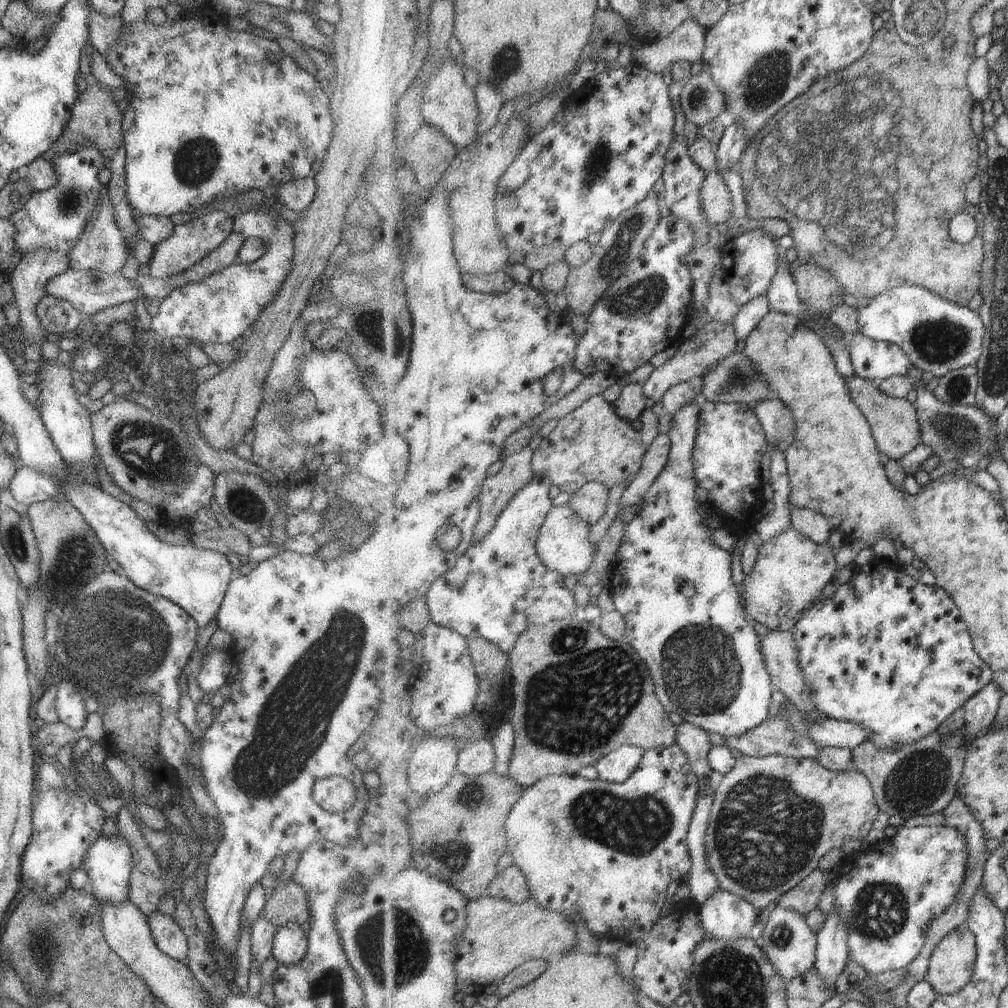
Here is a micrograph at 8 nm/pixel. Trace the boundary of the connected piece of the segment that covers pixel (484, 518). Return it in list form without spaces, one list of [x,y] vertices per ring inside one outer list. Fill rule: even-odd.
[[[507,458],[501,474],[487,477],[487,480],[483,483],[482,495],[480,496],[482,514],[475,531],[477,539],[484,539],[491,534],[499,515],[509,506],[514,496],[535,477],[532,469],[532,458]]]

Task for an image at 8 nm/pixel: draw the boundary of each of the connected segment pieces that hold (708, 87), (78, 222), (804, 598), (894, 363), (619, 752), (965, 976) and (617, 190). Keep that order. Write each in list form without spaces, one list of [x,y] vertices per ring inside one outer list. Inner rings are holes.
[[[700,71],[684,83],[680,104],[687,120],[700,129],[725,112],[725,97],[712,73]]]
[[[84,145],[49,162],[54,168],[56,183],[47,190],[33,191],[27,202],[8,216],[15,227],[14,248],[21,254],[36,248],[58,249],[66,254],[76,243],[100,197],[102,185],[97,172],[105,166],[105,159],[99,149]]]
[[[791,527],[785,529],[781,534],[775,535],[769,540],[763,541],[758,548],[757,562],[751,574],[743,580],[745,607],[751,620],[767,626],[772,631],[792,631],[798,620],[815,603],[821,601],[821,594],[827,588],[827,584],[836,578],[837,562],[835,555],[831,552],[831,545],[827,542],[815,544],[807,535]]]
[[[861,332],[851,336],[848,349],[850,350],[856,374],[876,382],[888,379],[894,375],[907,375],[907,372],[911,370],[911,366],[914,366],[912,360],[898,344],[875,341]]]
[[[621,745],[616,751],[603,757],[596,770],[606,781],[624,783],[637,770],[644,752],[644,748],[637,745]]]
[[[966,925],[951,931],[933,951],[926,980],[939,995],[961,992],[974,978],[978,944]]]
[[[635,60],[617,70],[605,68],[601,74],[593,77],[574,91],[571,94],[571,98],[566,101],[562,110],[558,112],[555,118],[540,133],[531,136],[522,155],[509,167],[509,170],[507,170],[502,181],[499,183],[496,217],[498,218],[498,225],[502,230],[504,245],[510,250],[510,253],[521,252],[525,257],[526,254],[531,254],[535,248],[547,246],[547,244],[555,242],[555,240],[560,240],[561,248],[567,250],[574,244],[587,240],[591,234],[603,232],[615,219],[619,218],[622,212],[637,206],[639,202],[643,202],[651,194],[655,184],[663,178],[667,164],[667,153],[674,142],[673,128],[675,128],[675,124],[677,122],[675,122],[673,102],[669,98],[669,86],[665,84],[661,74],[651,72],[648,68],[635,62]]]

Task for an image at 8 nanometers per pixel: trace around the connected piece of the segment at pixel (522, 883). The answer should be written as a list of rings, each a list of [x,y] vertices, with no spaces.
[[[513,864],[504,871],[498,871],[485,895],[509,899],[521,904],[531,897],[531,891],[522,868]]]

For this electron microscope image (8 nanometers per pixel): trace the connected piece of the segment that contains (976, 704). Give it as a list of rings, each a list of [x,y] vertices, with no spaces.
[[[991,681],[964,704],[966,710],[965,728],[968,730],[968,735],[982,734],[993,726],[1000,702],[1005,695],[1005,692]]]

